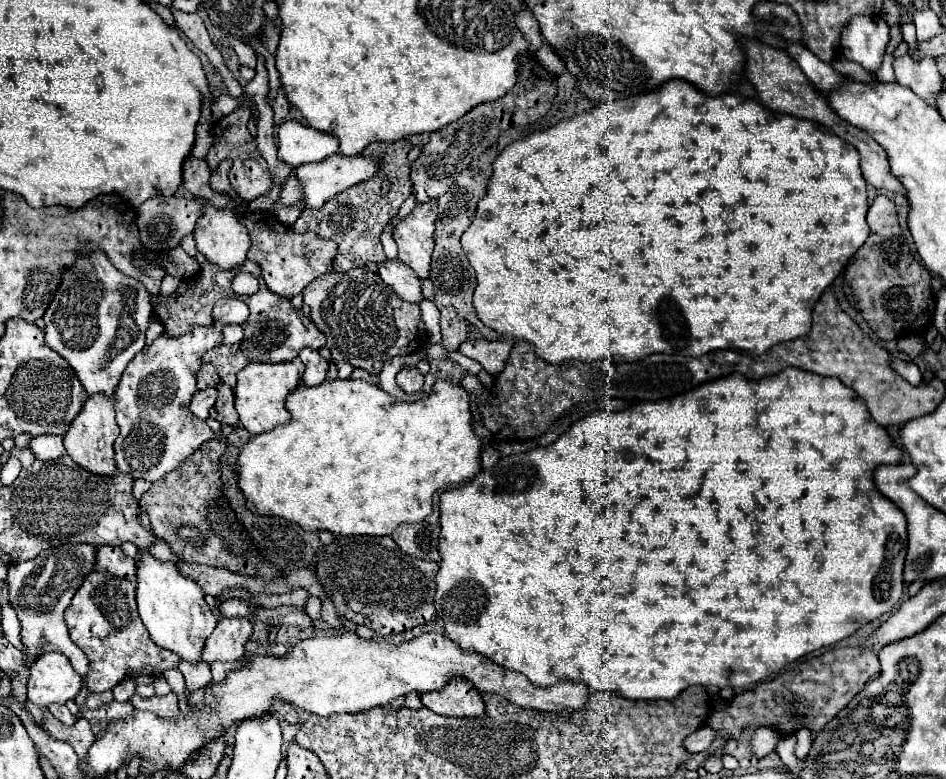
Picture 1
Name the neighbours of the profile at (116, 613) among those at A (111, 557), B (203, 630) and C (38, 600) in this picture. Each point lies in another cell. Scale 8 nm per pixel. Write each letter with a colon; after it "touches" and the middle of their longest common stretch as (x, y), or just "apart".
A: touches (116, 576)
B: touches (148, 631)
C: touches (69, 630)

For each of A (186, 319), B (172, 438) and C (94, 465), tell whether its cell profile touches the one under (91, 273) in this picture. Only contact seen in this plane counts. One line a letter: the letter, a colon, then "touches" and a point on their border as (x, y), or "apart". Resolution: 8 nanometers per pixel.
A: touches (151, 305)
B: touches (125, 368)
C: touches (101, 391)

